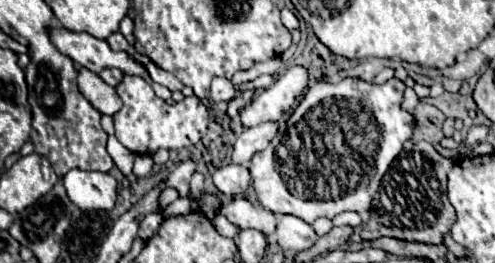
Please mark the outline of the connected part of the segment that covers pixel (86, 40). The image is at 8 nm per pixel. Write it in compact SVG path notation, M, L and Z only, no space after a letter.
M52 25L50 39L60 53L68 55L72 61L80 63L82 67L90 69L92 73L100 73L106 67L118 67L122 73L140 75L148 83L152 83L144 65L136 63L124 51L112 51L106 41L100 41L88 33L78 33L78 31L70 31L66 27Z

